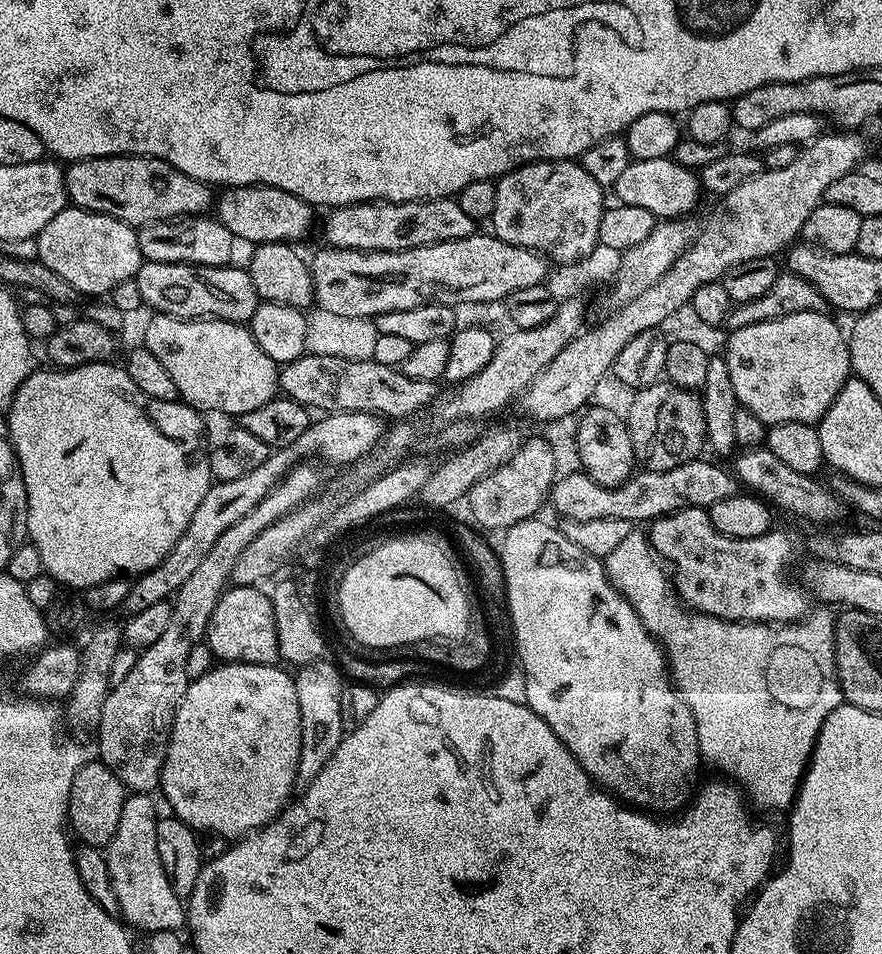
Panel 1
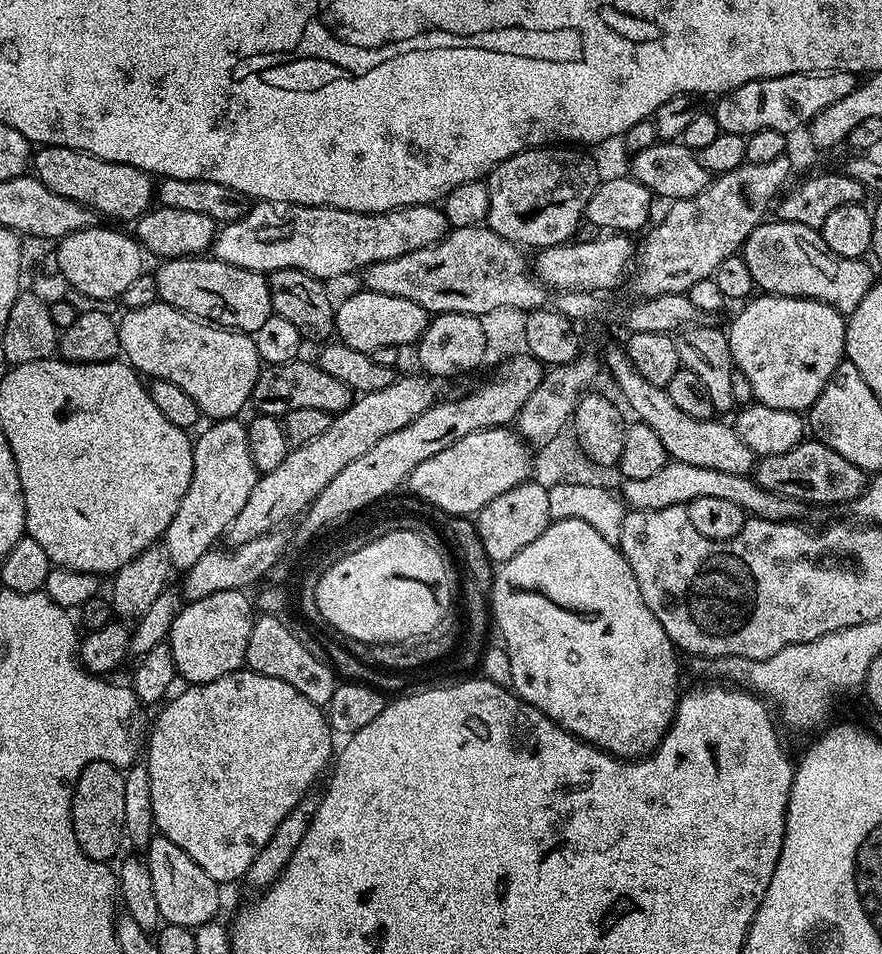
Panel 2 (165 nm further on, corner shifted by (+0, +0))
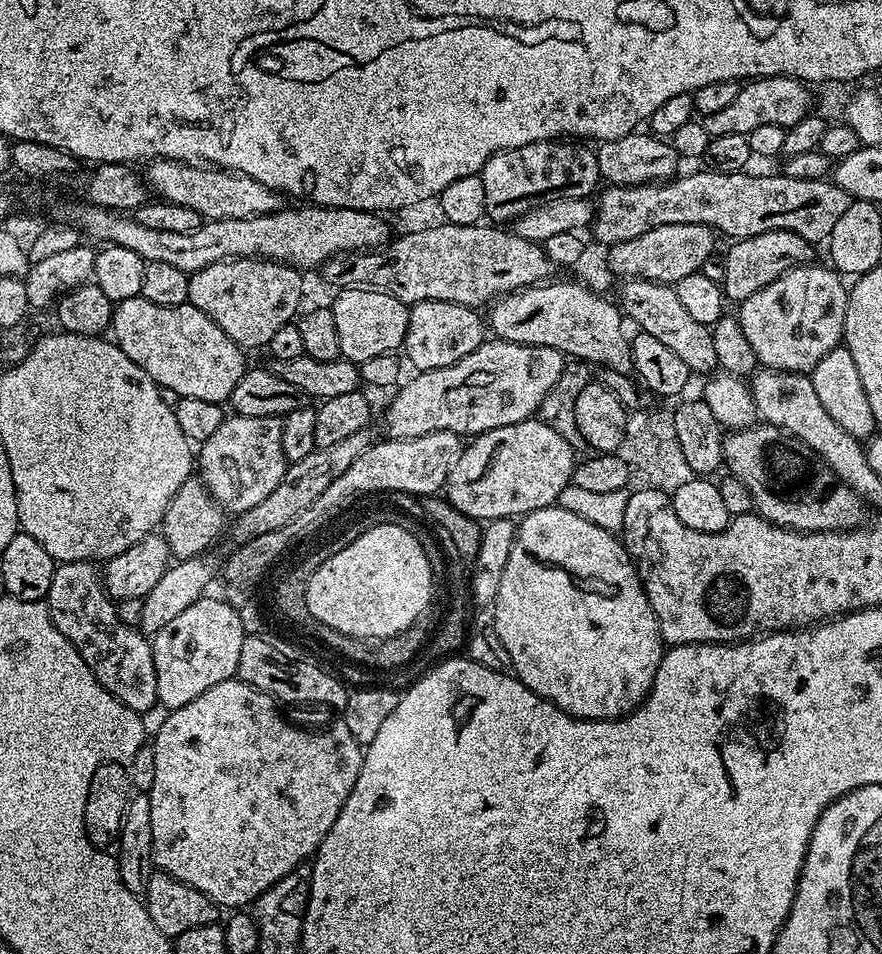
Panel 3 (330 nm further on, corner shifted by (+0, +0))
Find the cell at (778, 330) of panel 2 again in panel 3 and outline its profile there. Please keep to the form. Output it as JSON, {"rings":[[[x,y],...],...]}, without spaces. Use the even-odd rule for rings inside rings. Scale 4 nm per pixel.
{"rings":[[[819,263],[801,264],[791,272],[785,272],[770,286],[758,290],[751,298],[739,305],[738,319],[742,322],[742,330],[750,341],[757,361],[765,368],[774,368],[778,372],[811,373],[814,366],[830,350],[841,347],[844,339],[844,319],[848,305],[849,289],[844,288],[845,281],[841,273],[831,267],[819,268]]]}

